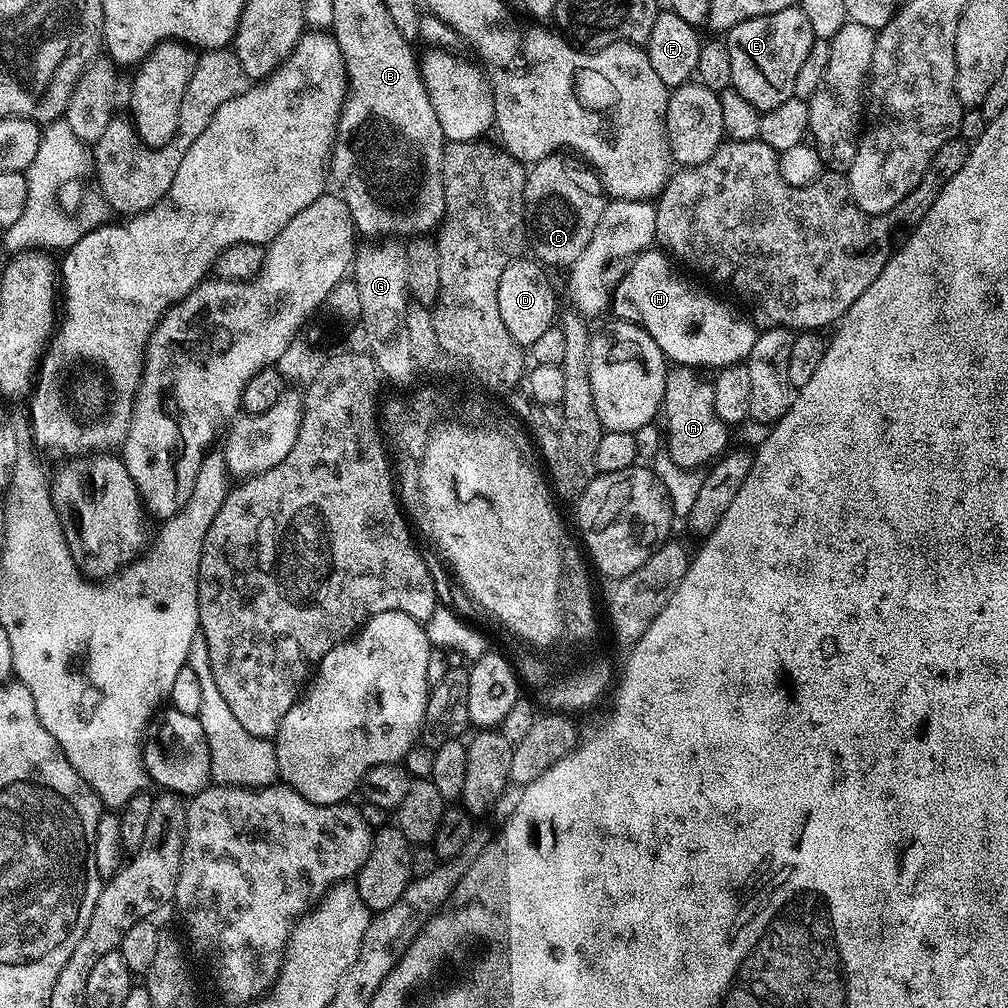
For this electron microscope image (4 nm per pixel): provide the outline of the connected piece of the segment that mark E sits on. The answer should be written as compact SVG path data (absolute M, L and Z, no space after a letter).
M798 6L738 22L738 26L726 33L726 39L730 50L732 87L746 98L746 102L765 113L794 96L794 77L798 75L806 54L810 54L814 39L810 22Z

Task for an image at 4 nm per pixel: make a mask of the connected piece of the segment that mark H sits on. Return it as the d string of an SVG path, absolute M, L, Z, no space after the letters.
M649 250L640 253L627 265L624 276L616 283L612 292L610 312L616 320L627 320L629 324L637 324L662 350L662 354L673 365L694 368L697 370L719 370L747 361L750 350L754 350L754 342L758 329L747 315L735 312L728 304L723 304L716 296L695 288L688 280L683 280L675 272L673 261L663 251Z

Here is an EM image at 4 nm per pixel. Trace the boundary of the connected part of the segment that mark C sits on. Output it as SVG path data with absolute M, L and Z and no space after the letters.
M557 154L548 156L545 160L538 160L527 169L527 174L524 191L524 226L527 235L532 235L531 255L549 269L567 269L575 260L582 258L582 250L590 246L590 238L594 238L594 230L598 230L598 218L602 218L602 210L606 203L602 195L600 177L587 164L568 154Z

